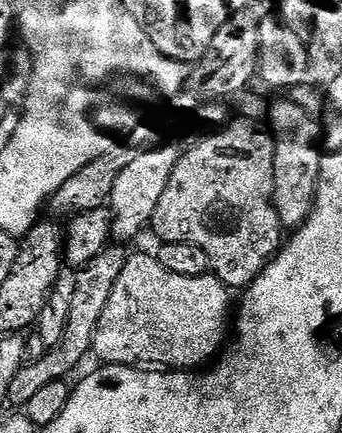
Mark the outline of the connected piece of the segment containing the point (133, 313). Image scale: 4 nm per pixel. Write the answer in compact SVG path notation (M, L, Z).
M130 254L127 265L123 265L123 273L119 273L119 281L115 281L115 289L111 289L107 309L103 309L103 317L99 317L99 325L93 338L92 354L98 355L102 364L114 367L204 368L222 350L226 342L225 322L228 319L230 322L231 319L229 295L231 295L230 288L220 283L212 273L199 277L179 277L179 273L170 273L168 269L163 269L156 254Z

